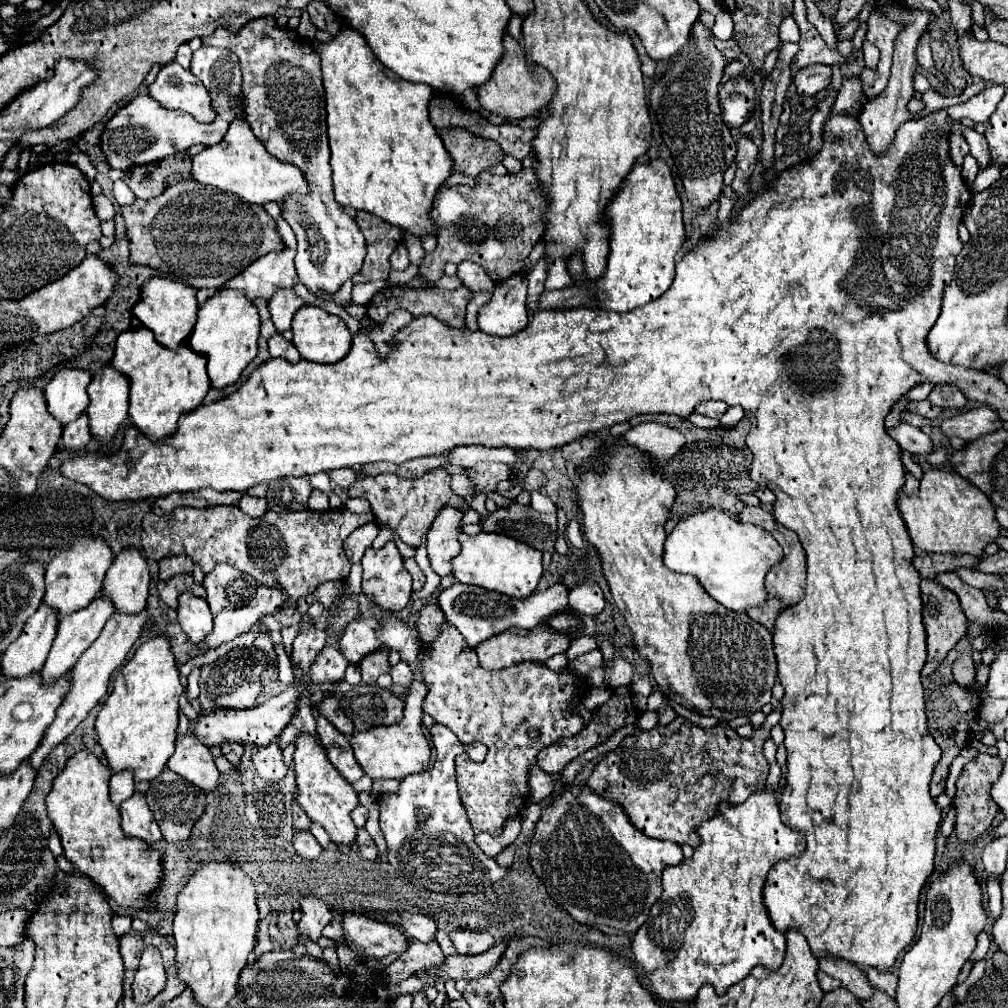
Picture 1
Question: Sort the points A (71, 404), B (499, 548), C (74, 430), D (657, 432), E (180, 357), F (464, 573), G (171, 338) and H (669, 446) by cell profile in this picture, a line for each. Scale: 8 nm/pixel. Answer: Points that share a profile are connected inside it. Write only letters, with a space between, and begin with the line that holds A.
A
B F
C
D H
E
G

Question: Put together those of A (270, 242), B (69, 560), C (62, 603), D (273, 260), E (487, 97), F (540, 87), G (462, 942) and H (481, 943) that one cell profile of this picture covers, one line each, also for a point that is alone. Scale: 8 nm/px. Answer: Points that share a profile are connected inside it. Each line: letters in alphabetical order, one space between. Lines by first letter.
A
B C
D
E F
G H

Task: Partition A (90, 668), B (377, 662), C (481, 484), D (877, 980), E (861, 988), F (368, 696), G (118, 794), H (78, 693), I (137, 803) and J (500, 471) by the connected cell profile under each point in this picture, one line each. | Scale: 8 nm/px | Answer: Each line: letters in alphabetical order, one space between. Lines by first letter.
A H
B
C J
D
E
F
G
I

